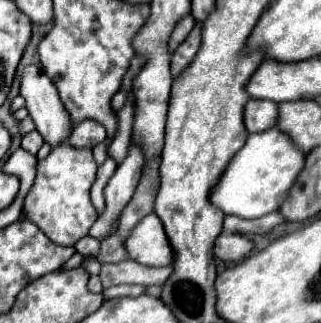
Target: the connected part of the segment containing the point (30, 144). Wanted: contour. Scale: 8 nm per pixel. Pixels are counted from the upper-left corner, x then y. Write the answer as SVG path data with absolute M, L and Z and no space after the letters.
M36 130L28 132L28 134L22 138L22 148L28 150L30 154L36 154L36 152L42 148L42 144L44 144L44 140L42 140L42 136L40 136Z

